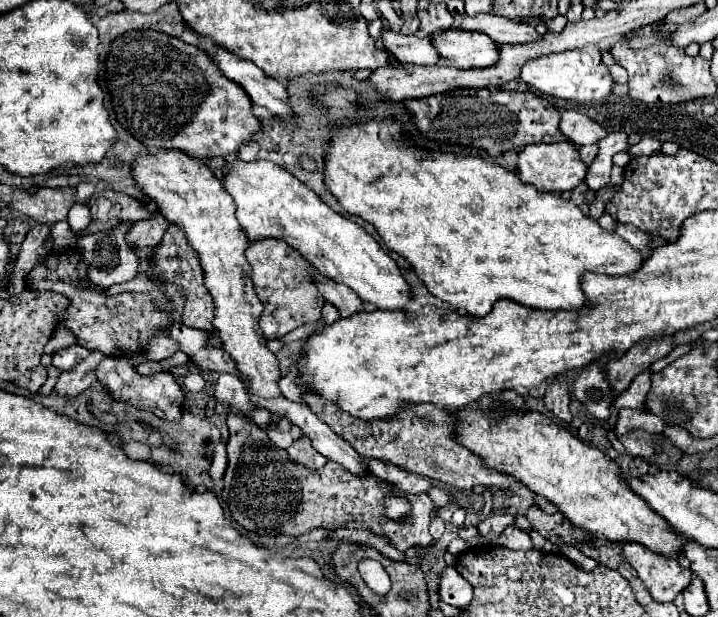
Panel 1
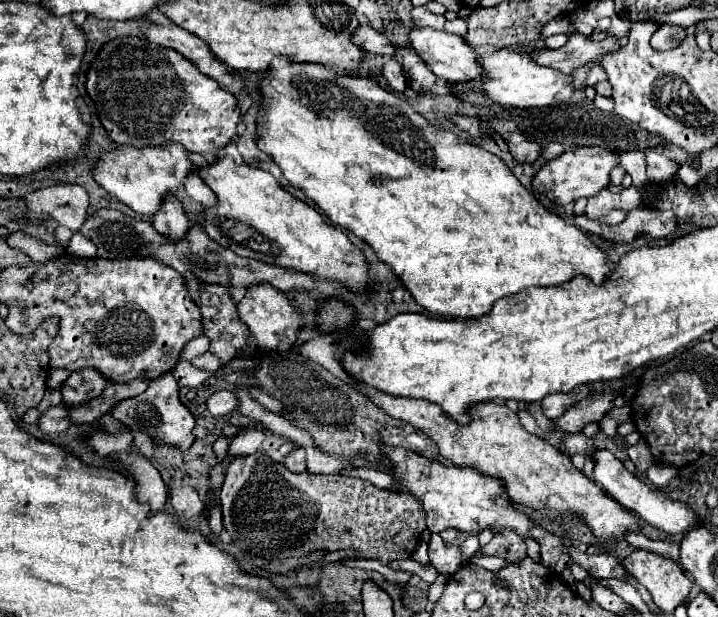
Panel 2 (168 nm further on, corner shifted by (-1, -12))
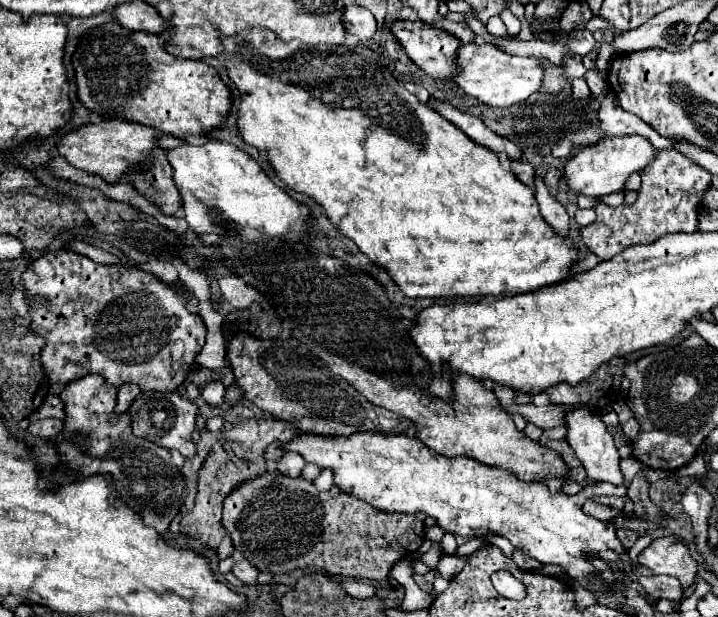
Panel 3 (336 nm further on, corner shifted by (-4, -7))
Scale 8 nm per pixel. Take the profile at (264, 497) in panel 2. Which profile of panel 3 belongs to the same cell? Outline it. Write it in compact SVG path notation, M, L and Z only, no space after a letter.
M266 471L264 475L246 481L226 497L222 525L230 533L234 549L258 571L284 575L300 567L318 567L330 575L382 581L388 577L396 561L402 561L420 549L424 541L424 517L424 513L400 515L376 511L362 499L338 491L338 487L320 493L310 481L304 481L302 477L288 479L278 471Z

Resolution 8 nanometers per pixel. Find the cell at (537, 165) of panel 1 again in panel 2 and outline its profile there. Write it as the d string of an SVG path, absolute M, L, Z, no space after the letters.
M579 146L563 152L561 156L547 160L533 176L533 190L553 204L571 204L577 198L589 198L601 188L609 186L609 172L617 166L617 156L607 146Z

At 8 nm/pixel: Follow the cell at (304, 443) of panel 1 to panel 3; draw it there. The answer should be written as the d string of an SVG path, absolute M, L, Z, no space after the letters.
M284 453L282 459L278 461L278 473L282 475L288 475L288 477L298 477L302 467L304 467L304 459L298 455L298 453Z

